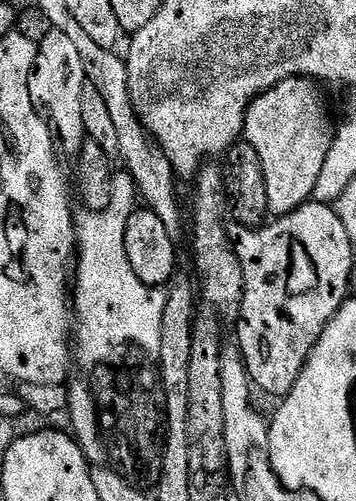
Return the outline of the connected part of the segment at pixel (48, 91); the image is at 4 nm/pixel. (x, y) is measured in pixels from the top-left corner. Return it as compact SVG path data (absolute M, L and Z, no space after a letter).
M49 28L44 41L39 42L37 61L29 75L28 87L32 102L46 118L59 148L73 155L79 154L86 144L82 117L82 91L86 84L84 60L74 47L70 35Z

